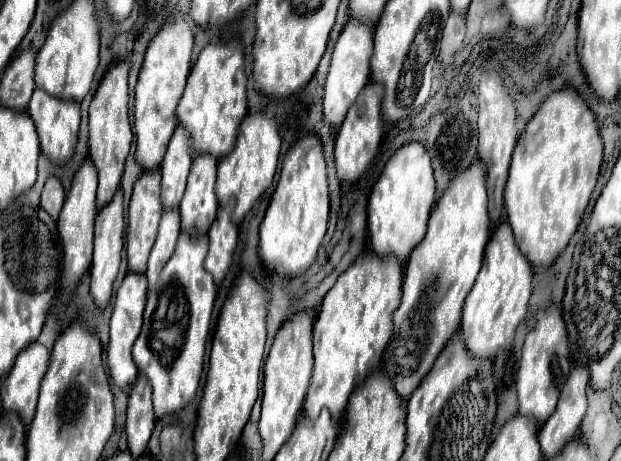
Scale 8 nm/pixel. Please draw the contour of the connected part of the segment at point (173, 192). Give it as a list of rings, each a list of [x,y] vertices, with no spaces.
[[[177,126],[177,130],[171,136],[165,160],[161,164],[163,184],[161,184],[161,202],[165,210],[179,208],[179,202],[185,192],[187,174],[191,168],[191,152],[187,144],[187,130],[183,126]]]

